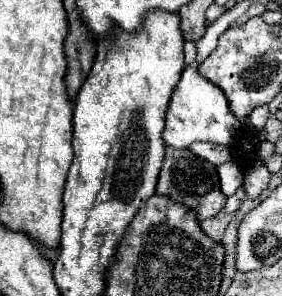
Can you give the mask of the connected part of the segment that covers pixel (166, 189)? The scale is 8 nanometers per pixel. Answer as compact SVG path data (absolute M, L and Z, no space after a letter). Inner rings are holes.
M167 149L165 161L159 173L157 195L169 197L173 203L183 203L189 211L193 211L199 217L199 221L215 217L227 201L219 189L219 177L217 177L215 165L199 159L189 149Z

